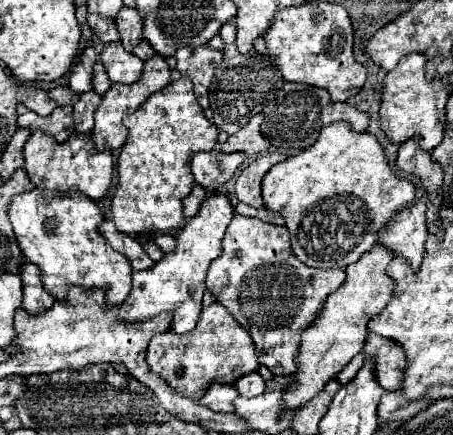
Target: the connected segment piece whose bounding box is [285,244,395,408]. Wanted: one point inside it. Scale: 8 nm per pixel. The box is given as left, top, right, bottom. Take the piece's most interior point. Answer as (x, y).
(340, 332)

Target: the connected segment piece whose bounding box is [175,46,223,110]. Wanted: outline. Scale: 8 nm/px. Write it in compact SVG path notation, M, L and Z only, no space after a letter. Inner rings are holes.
M181 46L175 52L177 70L181 72L181 76L191 78L197 102L201 104L203 110L209 108L209 86L217 72L221 56L223 56L221 52L211 50L209 46L197 46L197 48Z

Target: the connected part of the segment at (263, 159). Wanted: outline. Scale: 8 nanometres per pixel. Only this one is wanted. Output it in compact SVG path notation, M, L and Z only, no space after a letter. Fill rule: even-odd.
M261 154L257 160L247 164L247 168L241 170L237 184L235 184L237 198L255 208L265 208L263 196L261 196L261 180L271 166L275 166L277 162L281 162L285 158L287 156L283 156L283 154Z

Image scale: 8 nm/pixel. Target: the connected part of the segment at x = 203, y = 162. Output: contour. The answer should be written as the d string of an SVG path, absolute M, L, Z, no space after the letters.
M217 150L197 152L191 160L191 172L197 184L213 192L233 178L237 166L245 162L245 158L247 156L243 152L235 152L235 154L223 154Z

